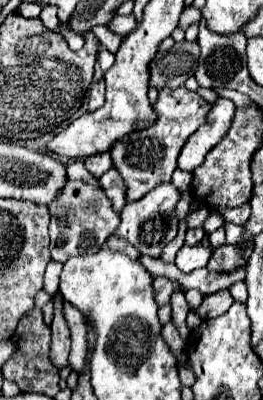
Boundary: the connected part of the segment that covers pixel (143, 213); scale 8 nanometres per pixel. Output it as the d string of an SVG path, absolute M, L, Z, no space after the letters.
M159 184L151 190L145 198L137 202L129 202L121 212L121 224L113 232L113 236L129 240L131 246L141 246L141 254L159 258L163 246L171 242L177 234L177 218L175 218L175 204L179 202L179 190L169 184Z

